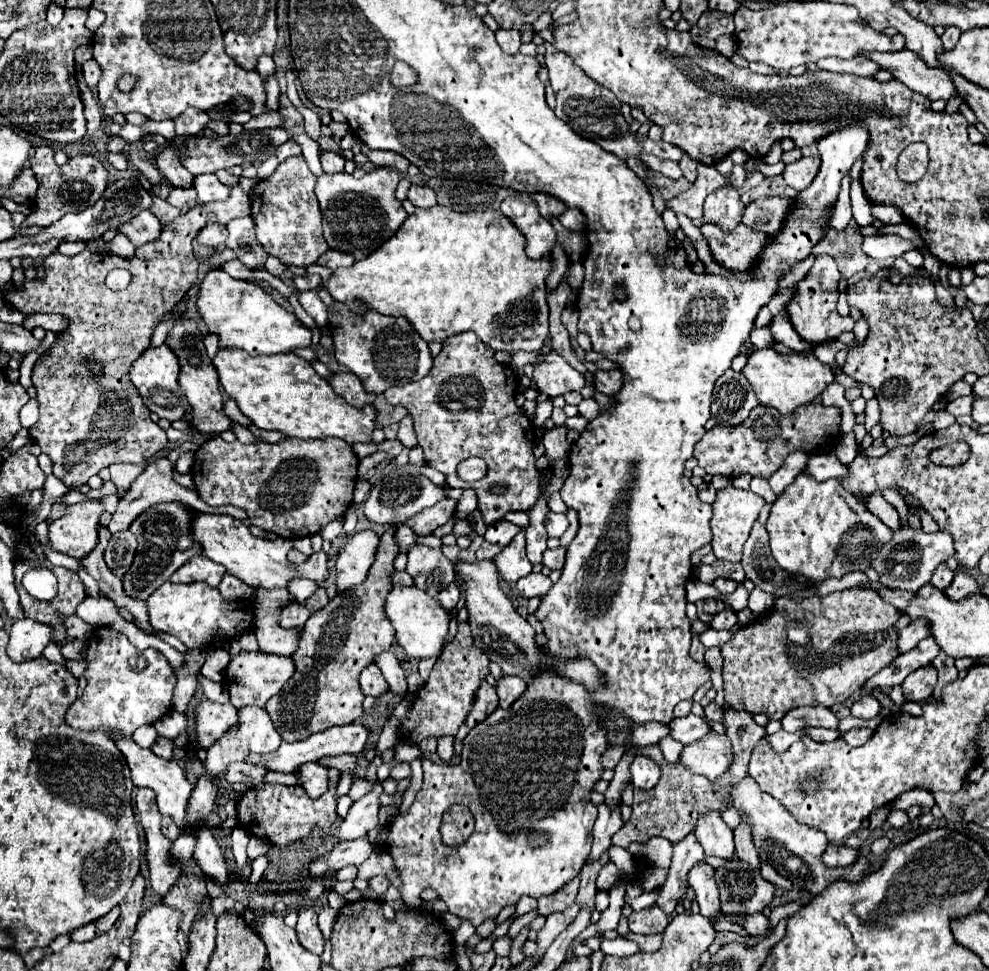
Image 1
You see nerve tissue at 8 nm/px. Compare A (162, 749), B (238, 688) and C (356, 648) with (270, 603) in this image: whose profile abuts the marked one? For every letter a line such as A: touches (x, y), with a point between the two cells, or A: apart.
A: apart
B: touches (274, 652)
C: touches (298, 642)

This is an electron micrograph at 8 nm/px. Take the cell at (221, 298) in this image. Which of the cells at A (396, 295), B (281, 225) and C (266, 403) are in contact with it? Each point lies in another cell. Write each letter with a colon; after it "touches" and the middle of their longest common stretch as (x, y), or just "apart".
A: apart
B: apart
C: touches (254, 355)

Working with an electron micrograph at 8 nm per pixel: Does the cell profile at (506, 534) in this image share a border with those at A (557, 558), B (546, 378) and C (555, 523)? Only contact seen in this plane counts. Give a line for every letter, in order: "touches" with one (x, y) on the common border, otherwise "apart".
A: apart
B: apart
C: apart

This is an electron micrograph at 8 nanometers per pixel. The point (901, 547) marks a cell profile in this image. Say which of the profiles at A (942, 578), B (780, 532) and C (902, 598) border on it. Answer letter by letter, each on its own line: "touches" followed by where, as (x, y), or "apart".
A: touches (934, 571)
B: touches (882, 548)
C: touches (902, 589)

